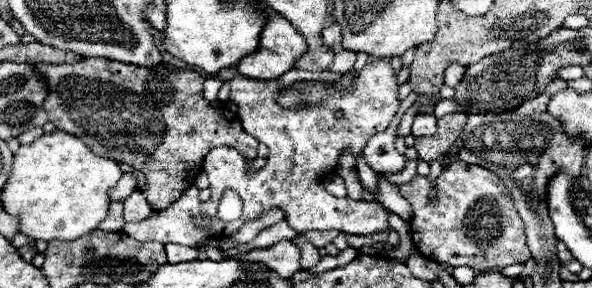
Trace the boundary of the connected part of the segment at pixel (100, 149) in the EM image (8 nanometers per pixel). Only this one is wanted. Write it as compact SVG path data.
M82 59L82 61L76 61L76 63L34 63L34 67L36 67L36 73L40 73L40 75L44 77L46 85L48 85L48 97L44 99L44 109L46 109L46 113L48 113L48 121L54 123L56 129L80 137L96 155L106 157L106 159L112 159L112 161L116 161L116 163L126 163L126 165L130 165L132 169L140 171L140 173L146 177L142 193L144 193L148 205L152 207L152 211L156 211L156 209L160 209L160 211L168 209L168 207L170 207L170 205L196 181L196 177L198 177L198 173L200 173L200 165L202 165L202 161L204 161L204 155L206 155L212 147L218 147L218 145L232 145L232 147L236 147L236 149L242 149L242 153L244 153L246 157L250 157L250 159L256 159L256 157L258 157L258 141L242 129L240 119L238 119L232 111L226 111L226 109L222 109L222 107L220 107L220 109L212 109L210 103L204 99L204 95L202 95L204 77L202 77L202 73L200 73L198 69L174 69L174 71L170 71L170 69L166 69L164 65L154 65L154 67L148 69L148 67L128 65L128 63L110 61L110 59Z

